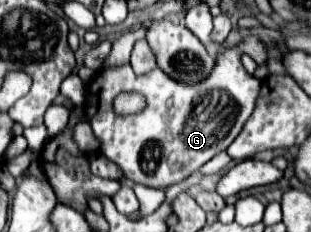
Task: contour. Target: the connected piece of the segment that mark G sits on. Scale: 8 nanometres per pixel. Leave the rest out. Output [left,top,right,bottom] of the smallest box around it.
[85,37,267,189]

